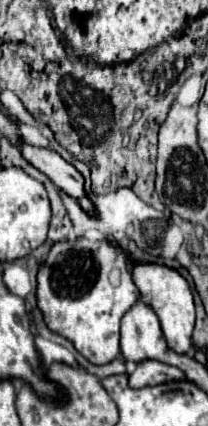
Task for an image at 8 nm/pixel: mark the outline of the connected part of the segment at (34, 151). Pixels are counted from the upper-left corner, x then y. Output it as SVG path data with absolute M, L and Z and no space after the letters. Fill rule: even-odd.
M20 139L20 151L24 153L24 159L34 165L36 169L40 169L44 175L50 177L50 181L62 189L64 193L72 195L74 199L80 201L80 205L92 213L92 203L86 199L84 195L84 181L82 175L70 165L66 163L56 151L50 149L42 149L42 147L34 147L30 143L26 143L24 139Z

